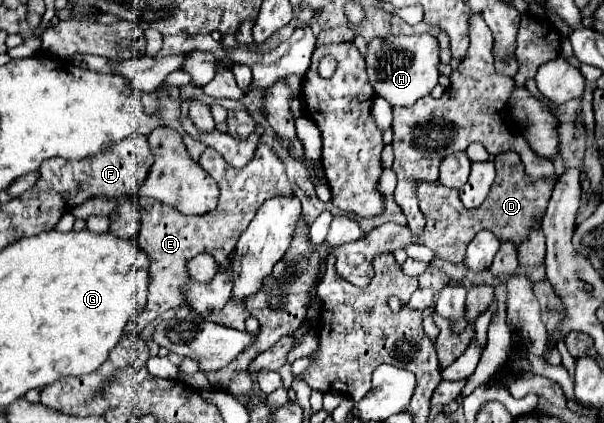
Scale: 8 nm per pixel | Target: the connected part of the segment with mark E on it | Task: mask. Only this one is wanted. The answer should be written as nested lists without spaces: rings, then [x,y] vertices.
[[[261,144],[253,156],[253,160],[245,168],[235,169],[228,165],[224,158],[213,148],[207,148],[199,160],[201,168],[219,184],[221,198],[215,212],[203,216],[185,216],[171,206],[165,206],[153,198],[139,198],[139,214],[141,214],[141,230],[137,236],[137,246],[149,254],[149,294],[145,310],[135,316],[133,324],[129,324],[135,332],[141,332],[151,320],[159,314],[167,312],[169,308],[183,306],[185,298],[181,286],[189,282],[187,276],[187,262],[197,254],[211,254],[217,264],[227,266],[231,252],[235,250],[237,238],[245,232],[253,216],[257,214],[259,206],[273,198],[273,196],[291,196],[293,190],[285,176],[285,166],[275,156],[271,148]]]

